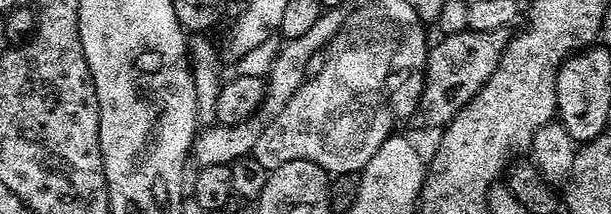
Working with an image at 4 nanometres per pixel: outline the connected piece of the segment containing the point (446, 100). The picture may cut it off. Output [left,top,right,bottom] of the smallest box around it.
[420,28,508,128]

